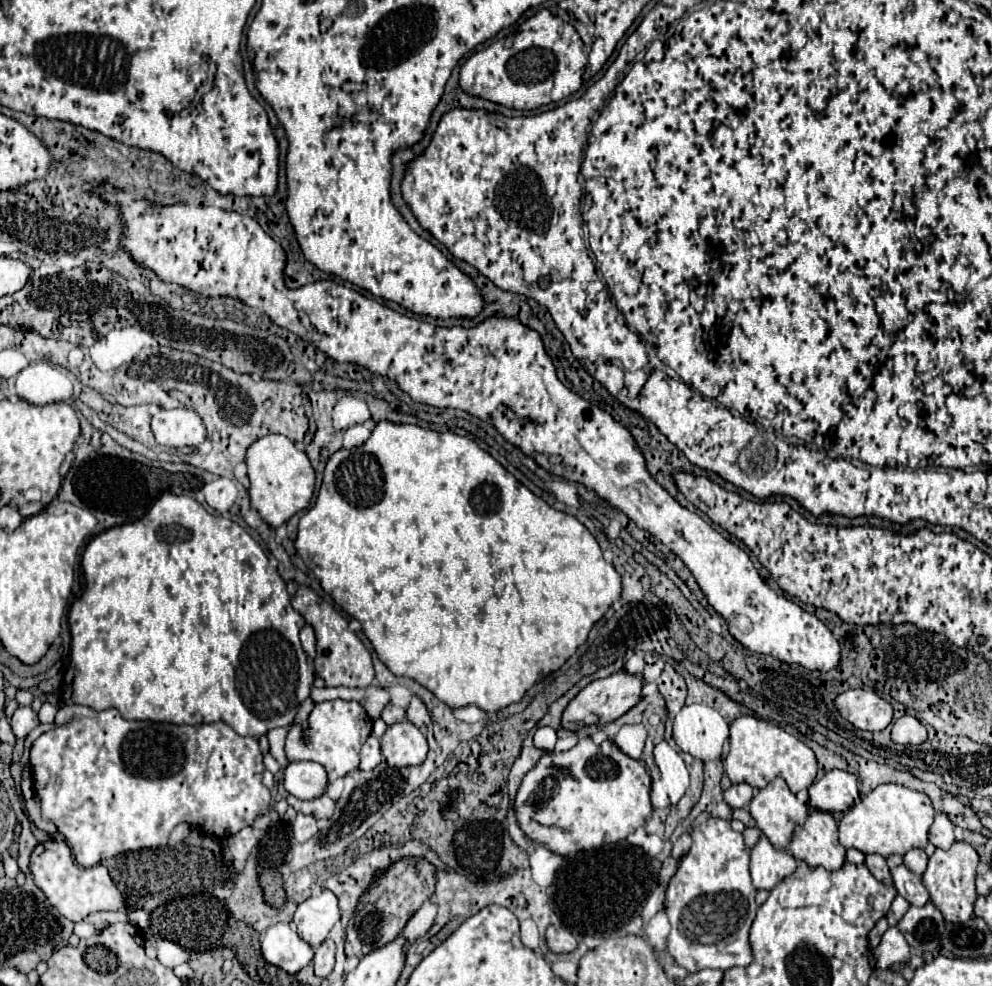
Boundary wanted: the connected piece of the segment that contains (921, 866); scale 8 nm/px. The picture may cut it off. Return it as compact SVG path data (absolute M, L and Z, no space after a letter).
M913 848L913 850L909 850L907 854L905 854L905 858L903 858L903 864L913 872L913 874L923 874L925 872L925 868L927 868L927 854L925 854L925 850L921 850L921 848Z

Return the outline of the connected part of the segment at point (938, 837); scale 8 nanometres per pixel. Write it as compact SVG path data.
M937 814L933 826L929 828L929 842L935 844L937 848L951 848L955 838L953 838L953 824L945 814Z

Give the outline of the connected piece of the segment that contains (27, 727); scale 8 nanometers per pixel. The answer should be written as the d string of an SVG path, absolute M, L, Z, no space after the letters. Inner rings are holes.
M19 706L11 716L11 728L17 738L25 738L37 724L39 724L37 712L33 712L31 706Z

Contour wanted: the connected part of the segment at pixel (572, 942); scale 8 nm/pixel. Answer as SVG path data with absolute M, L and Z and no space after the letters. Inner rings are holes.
M555 926L547 928L547 946L551 952L555 954L567 954L573 952L578 946L577 935L573 934L567 927L561 927L557 930Z

